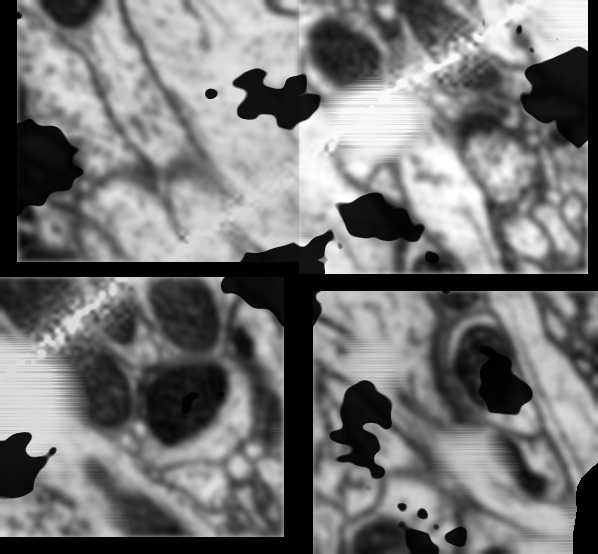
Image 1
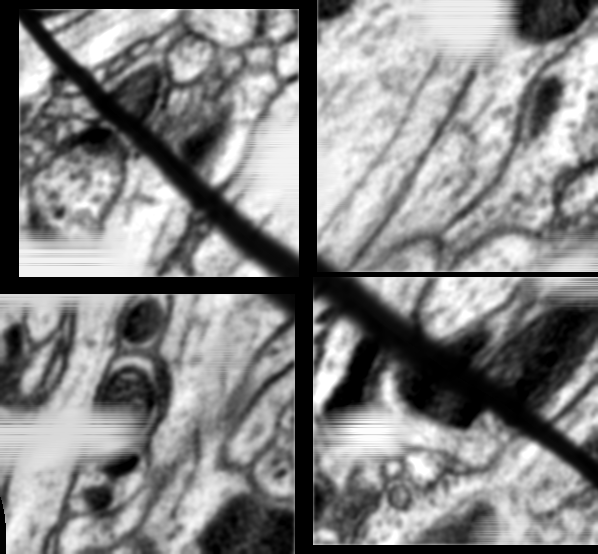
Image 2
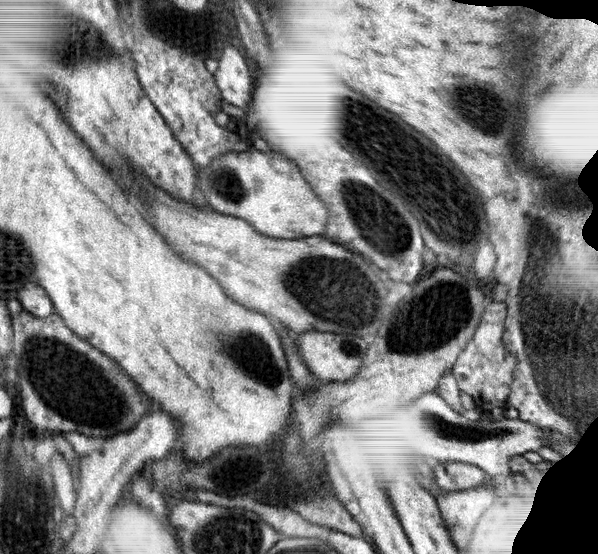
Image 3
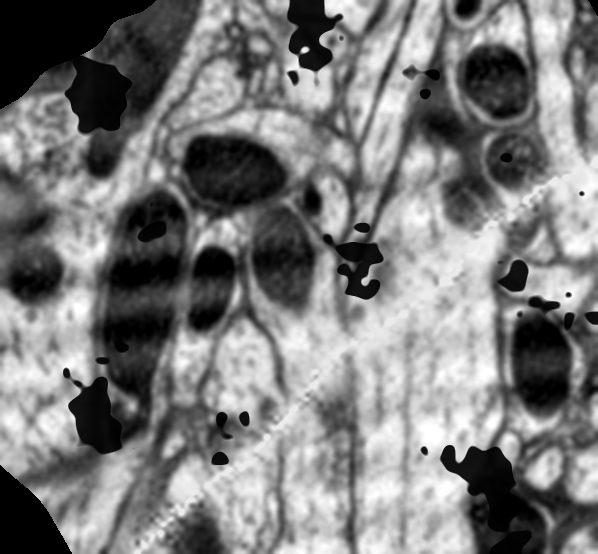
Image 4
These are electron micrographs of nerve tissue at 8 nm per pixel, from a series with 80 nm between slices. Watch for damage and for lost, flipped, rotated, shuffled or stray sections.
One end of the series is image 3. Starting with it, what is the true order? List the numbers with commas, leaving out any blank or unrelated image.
3, 4, 1, 2

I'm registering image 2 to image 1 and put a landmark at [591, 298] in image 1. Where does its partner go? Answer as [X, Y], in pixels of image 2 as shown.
[12, 364]

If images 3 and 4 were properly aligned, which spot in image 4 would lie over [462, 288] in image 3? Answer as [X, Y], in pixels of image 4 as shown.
[190, 170]

